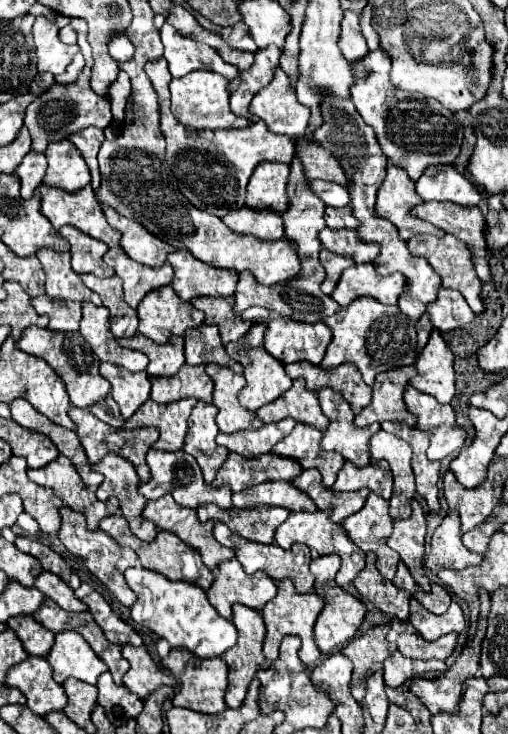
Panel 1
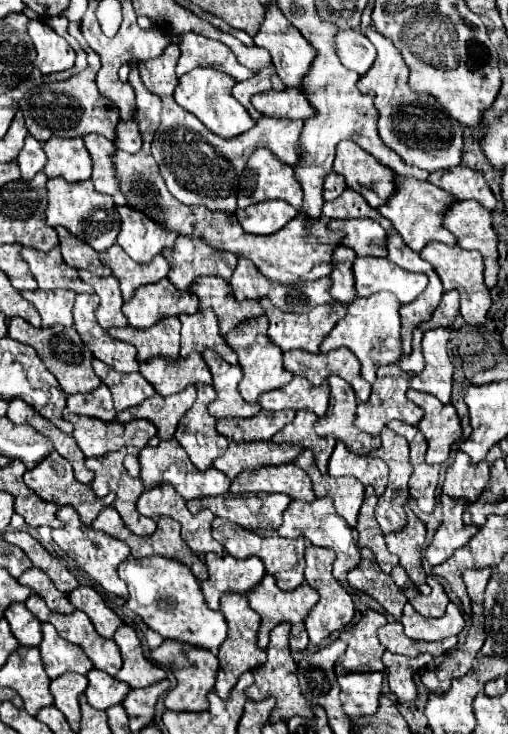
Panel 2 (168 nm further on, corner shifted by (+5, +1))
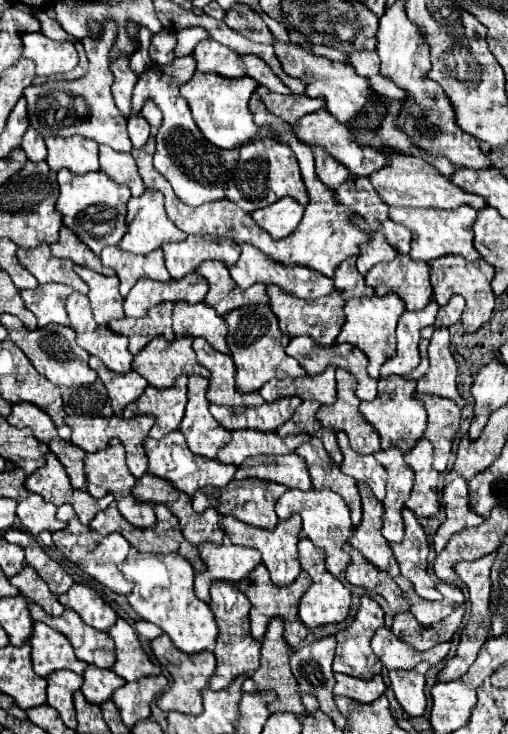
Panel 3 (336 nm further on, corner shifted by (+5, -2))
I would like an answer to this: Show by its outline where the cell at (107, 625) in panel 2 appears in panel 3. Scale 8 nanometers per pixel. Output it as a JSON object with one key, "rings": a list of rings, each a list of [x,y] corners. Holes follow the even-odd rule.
{"rings":[[[75,583],[67,593],[59,595],[57,599],[65,607],[77,611],[81,615],[81,619],[87,625],[95,627],[97,631],[109,631],[117,621],[115,611],[87,585]]]}

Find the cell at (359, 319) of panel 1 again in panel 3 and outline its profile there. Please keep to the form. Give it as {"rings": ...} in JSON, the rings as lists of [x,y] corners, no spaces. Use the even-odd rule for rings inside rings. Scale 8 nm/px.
{"rings":[[[383,295],[383,297],[363,297],[363,299],[349,299],[345,303],[345,323],[341,327],[341,333],[337,335],[335,343],[349,343],[353,347],[359,347],[367,359],[369,367],[367,373],[373,379],[379,379],[379,369],[381,365],[395,355],[395,327],[397,319],[405,311],[403,301],[397,295]]]}

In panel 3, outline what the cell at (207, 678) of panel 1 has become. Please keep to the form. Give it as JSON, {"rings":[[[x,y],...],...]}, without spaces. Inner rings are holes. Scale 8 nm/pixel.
{"rings":[[[159,635],[157,639],[153,639],[151,649],[153,649],[153,655],[159,661],[159,665],[171,677],[171,685],[157,699],[159,709],[163,709],[163,711],[179,711],[179,713],[185,713],[185,715],[201,715],[201,711],[203,711],[201,691],[207,687],[207,683],[209,683],[209,679],[211,679],[211,675],[213,675],[213,671],[217,667],[215,655],[211,651],[203,651],[203,653],[195,653],[195,655],[183,653],[171,643],[171,639],[167,635]]]}

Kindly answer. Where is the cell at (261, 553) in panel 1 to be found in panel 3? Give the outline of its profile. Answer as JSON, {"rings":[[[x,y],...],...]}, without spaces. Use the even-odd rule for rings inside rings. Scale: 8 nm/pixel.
{"rings":[[[225,515],[225,517],[221,517],[221,529],[225,531],[225,535],[229,537],[229,541],[233,545],[253,547],[253,549],[261,551],[263,565],[267,567],[267,571],[271,575],[271,581],[277,587],[287,587],[287,585],[291,585],[299,577],[299,573],[301,573],[299,553],[297,553],[297,543],[299,543],[299,533],[301,533],[301,519],[299,519],[299,515],[293,515],[287,521],[281,521],[273,531],[247,527],[247,523],[241,523],[239,519],[233,519],[231,515]]]}

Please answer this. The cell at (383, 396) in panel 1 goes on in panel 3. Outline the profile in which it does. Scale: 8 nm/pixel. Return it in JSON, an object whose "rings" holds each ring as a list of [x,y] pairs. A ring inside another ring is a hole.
{"rings":[[[391,375],[385,379],[379,379],[379,395],[371,401],[371,403],[361,403],[359,411],[365,417],[367,423],[371,423],[371,427],[375,427],[375,431],[381,437],[381,449],[387,449],[391,445],[405,449],[411,449],[423,435],[425,431],[425,423],[427,423],[427,413],[421,401],[413,399],[415,393],[415,381],[399,377],[399,375]]]}

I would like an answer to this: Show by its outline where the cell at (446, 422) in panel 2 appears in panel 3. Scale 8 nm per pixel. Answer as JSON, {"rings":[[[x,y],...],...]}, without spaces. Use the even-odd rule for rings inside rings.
{"rings":[[[419,393],[419,397],[425,403],[425,409],[429,415],[423,437],[433,443],[433,449],[435,449],[433,451],[433,467],[437,471],[445,471],[449,455],[451,455],[453,439],[459,431],[461,411],[449,399],[435,397],[435,395],[421,395],[421,393]]]}

